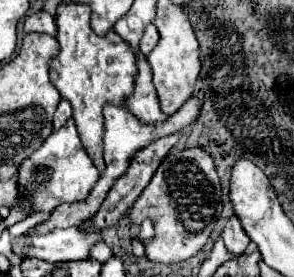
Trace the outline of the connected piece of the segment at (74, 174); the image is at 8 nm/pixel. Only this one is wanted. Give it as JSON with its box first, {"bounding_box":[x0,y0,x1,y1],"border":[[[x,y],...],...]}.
{"bounding_box":[19,119,101,213],"border":[[[69,119],[61,129],[55,129],[43,145],[19,165],[19,189],[23,189],[25,197],[31,197],[33,213],[37,211],[51,211],[61,203],[75,203],[87,197],[95,181],[101,177],[99,169],[95,167],[93,159],[89,157],[87,149],[83,147],[75,121]]]}

